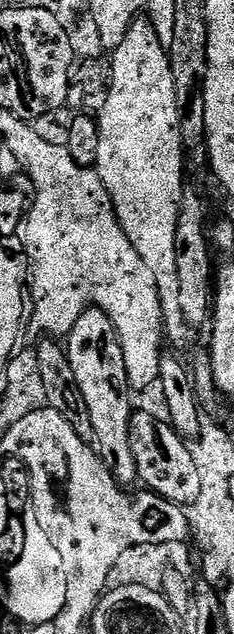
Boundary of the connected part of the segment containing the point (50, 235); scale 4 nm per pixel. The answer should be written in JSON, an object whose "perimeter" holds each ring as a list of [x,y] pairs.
{"perimeter":[[[46,140],[32,141],[30,147],[24,147],[16,153],[34,185],[34,206],[31,209],[29,206],[24,221],[28,297],[32,302],[32,312],[28,318],[29,332],[31,329],[34,333],[51,333],[51,338],[62,339],[70,334],[72,327],[76,327],[76,319],[80,319],[84,310],[91,307],[102,309],[118,328],[127,369],[134,371],[137,365],[157,362],[163,352],[164,326],[156,279],[152,279],[148,267],[144,267],[144,259],[136,255],[136,247],[128,243],[128,235],[124,235],[120,227],[104,183],[93,168],[85,169],[77,165],[67,146],[54,145]]]}

